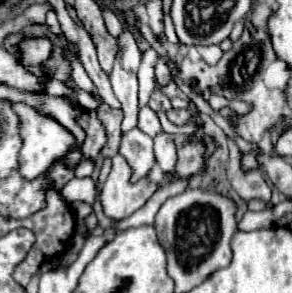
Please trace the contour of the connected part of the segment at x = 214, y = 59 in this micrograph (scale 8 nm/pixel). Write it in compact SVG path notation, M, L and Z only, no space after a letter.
M198 45L196 47L198 53L202 55L202 59L208 63L208 65L216 65L222 57L222 49L218 45Z

